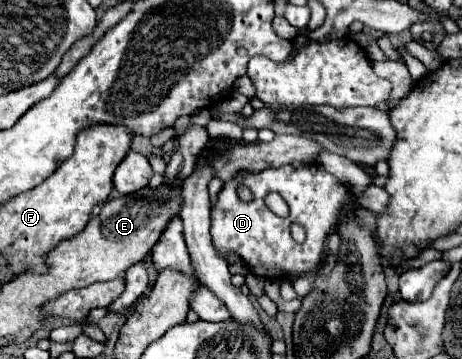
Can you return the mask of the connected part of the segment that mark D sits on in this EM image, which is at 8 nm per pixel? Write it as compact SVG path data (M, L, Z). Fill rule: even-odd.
M312 164L308 168L302 168L302 166L280 166L280 168L268 168L268 170L262 170L258 174L248 174L248 172L242 172L236 180L228 182L220 194L218 194L218 200L212 208L212 242L218 250L224 250L224 252L236 252L248 266L248 270L260 278L268 278L268 280L278 280L278 278L286 278L290 274L298 274L298 272L316 272L326 256L326 242L328 242L328 236L336 230L336 226L340 224L340 218L342 218L342 210L346 206L350 198L350 190L338 182L332 174L326 174L324 168L320 168L318 164ZM238 184L246 184L254 198L250 202L244 202L240 200L236 188ZM268 192L278 192L288 208L290 208L290 214L286 218L280 218L276 216L266 204L264 204L264 196ZM292 224L300 224L304 230L306 230L306 240L304 242L296 242L292 236L290 236L290 226Z

